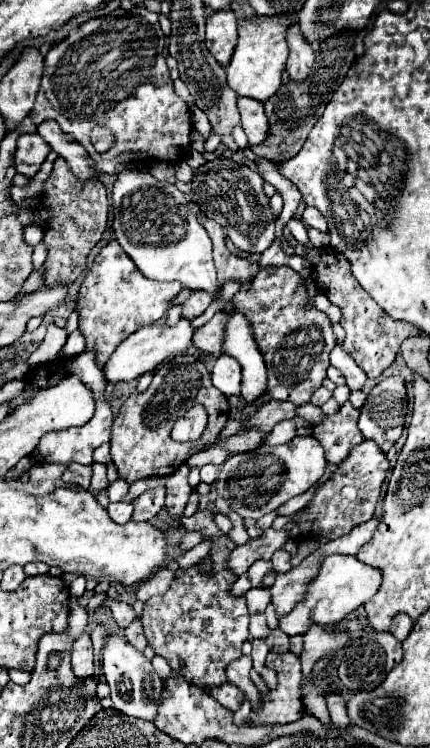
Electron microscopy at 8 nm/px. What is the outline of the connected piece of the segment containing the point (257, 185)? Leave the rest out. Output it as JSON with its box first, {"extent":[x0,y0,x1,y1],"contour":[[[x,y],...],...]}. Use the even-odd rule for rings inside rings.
{"extent":[189,155,275,253],"contour":[[[213,155],[205,159],[207,165],[199,167],[189,181],[191,197],[207,219],[217,221],[235,247],[247,253],[263,253],[275,239],[275,215],[269,197],[263,191],[263,177],[249,165],[239,165],[231,157]]]}

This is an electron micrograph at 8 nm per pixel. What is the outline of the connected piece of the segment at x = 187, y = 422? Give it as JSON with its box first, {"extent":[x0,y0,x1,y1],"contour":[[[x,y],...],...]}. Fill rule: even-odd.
{"extent":[171,405,207,443],"contour":[[[195,405],[193,409],[187,411],[185,417],[181,417],[173,431],[171,431],[171,439],[173,441],[179,441],[179,443],[185,443],[185,441],[199,441],[203,429],[207,425],[207,413],[201,405]]]}

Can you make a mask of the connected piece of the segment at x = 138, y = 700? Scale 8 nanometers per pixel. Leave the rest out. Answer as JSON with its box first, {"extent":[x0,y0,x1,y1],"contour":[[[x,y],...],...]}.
{"extent":[103,635,163,721],"contour":[[[109,635],[103,647],[103,673],[111,687],[113,707],[125,715],[155,721],[155,709],[159,709],[159,697],[163,693],[163,681],[155,673],[149,659],[139,653],[135,647],[127,643],[127,639],[119,635]]]}

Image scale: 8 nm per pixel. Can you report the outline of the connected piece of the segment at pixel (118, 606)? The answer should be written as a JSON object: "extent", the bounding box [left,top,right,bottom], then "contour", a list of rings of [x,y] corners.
{"extent":[111,601,135,627],"contour":[[[113,601],[111,603],[111,611],[113,611],[113,619],[119,627],[127,627],[133,619],[135,619],[135,611],[131,605],[127,603],[119,603],[119,601]]]}

